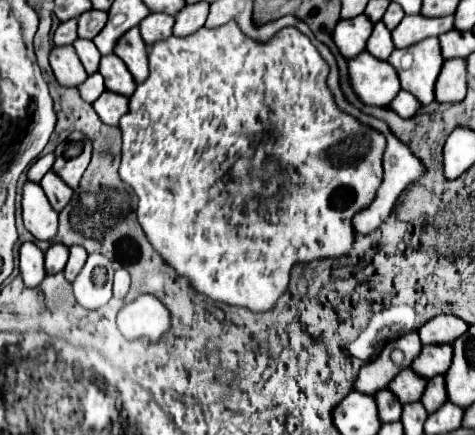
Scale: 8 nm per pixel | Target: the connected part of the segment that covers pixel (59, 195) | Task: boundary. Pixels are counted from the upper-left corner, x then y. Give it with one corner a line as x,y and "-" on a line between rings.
52,170
46,172
46,176
42,178
40,186
44,188
44,192
46,192
46,196
48,196
52,208
54,208
56,212
60,212
60,210
70,202
72,194
74,194
72,188
70,188
56,172
52,172

